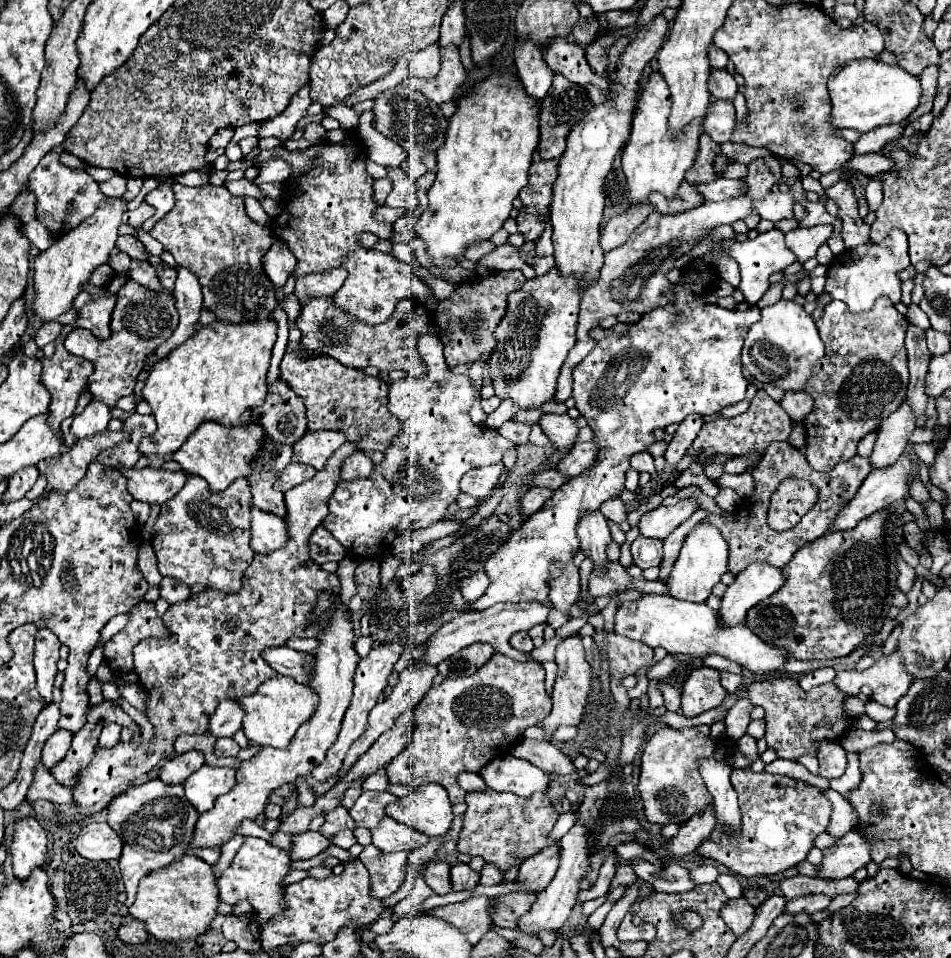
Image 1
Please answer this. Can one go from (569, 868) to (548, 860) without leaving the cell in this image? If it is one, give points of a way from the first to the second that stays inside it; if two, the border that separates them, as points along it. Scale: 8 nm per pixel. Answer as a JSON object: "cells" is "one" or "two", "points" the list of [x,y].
{"cells":"two","points":[[536,895],[548,887],[548,884],[554,879],[558,871],[560,863],[560,845],[558,843]]}

